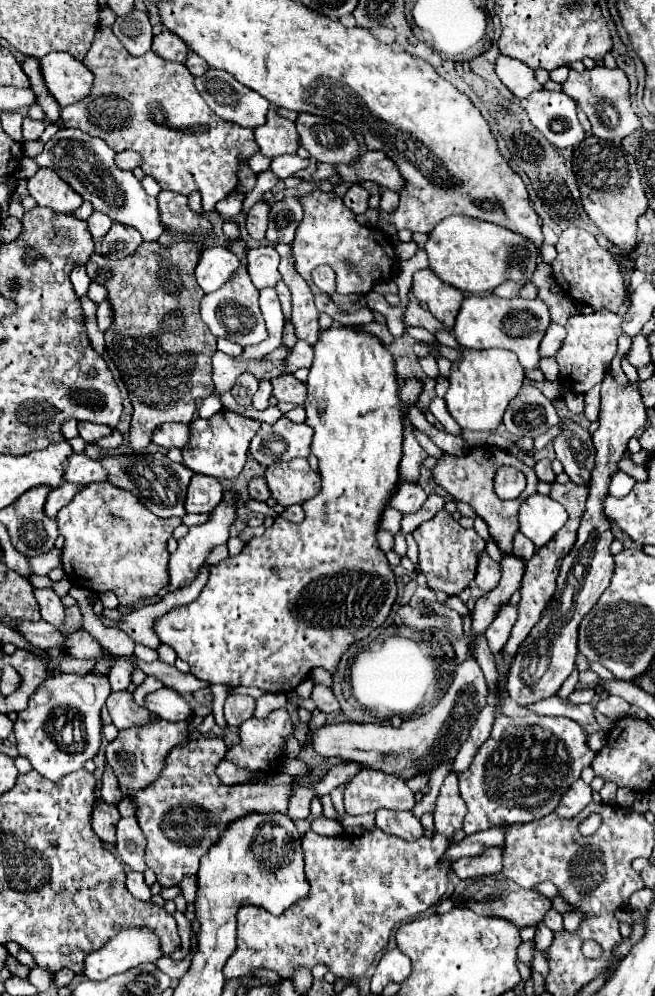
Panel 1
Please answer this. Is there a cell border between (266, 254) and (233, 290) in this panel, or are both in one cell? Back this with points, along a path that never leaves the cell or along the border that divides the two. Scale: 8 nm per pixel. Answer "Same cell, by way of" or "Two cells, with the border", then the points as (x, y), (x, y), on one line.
Two cells, with the border (246, 253), (246, 267), (248, 270), (248, 275), (250, 276), (251, 282), (255, 285), (255, 288), (257, 288), (257, 290), (260, 291)

